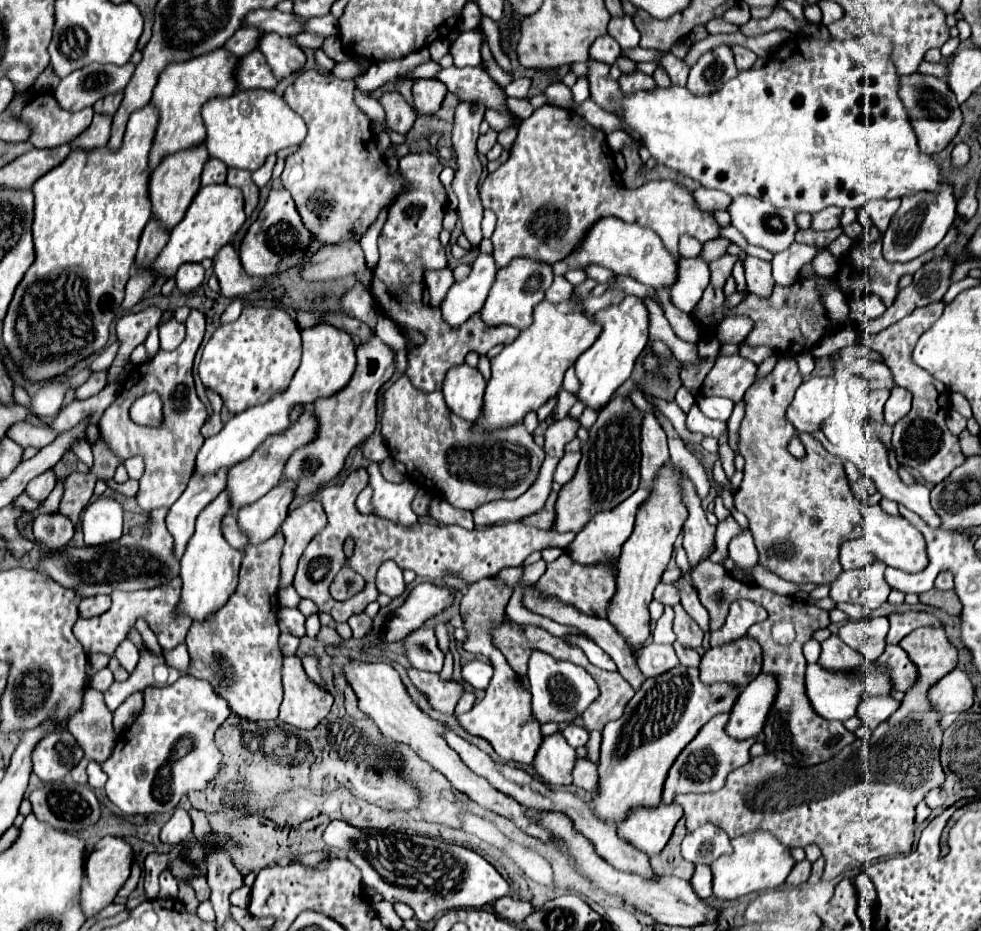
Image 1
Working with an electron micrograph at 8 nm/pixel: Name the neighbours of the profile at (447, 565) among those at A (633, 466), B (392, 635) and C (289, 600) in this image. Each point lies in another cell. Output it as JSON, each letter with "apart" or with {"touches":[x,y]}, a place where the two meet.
{"A":{"touches":[563,531]},"B":{"touches":[430,581]},"C":{"touches":[296,591]}}

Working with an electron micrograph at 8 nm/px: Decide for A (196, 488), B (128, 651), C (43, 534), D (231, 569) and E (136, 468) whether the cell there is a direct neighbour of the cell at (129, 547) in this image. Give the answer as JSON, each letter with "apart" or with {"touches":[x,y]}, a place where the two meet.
{"A":{"touches":[170,534]},"B":"apart","C":{"touches":[58,551]},"D":{"touches":[180,567]},"E":"apart"}

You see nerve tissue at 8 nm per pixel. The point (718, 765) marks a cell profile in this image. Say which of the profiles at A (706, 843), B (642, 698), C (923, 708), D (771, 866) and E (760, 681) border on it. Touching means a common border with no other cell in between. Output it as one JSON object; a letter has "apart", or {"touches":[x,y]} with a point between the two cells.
{"A":"apart","B":{"touches":[683,750]},"C":{"touches":[713,790]},"D":"apart","E":{"touches":[732,735]}}

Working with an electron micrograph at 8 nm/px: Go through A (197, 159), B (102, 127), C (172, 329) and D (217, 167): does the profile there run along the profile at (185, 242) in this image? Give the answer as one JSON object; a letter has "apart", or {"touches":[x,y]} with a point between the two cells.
{"A":{"touches":[185,210]},"B":"apart","C":"apart","D":{"touches":[213,183]}}

